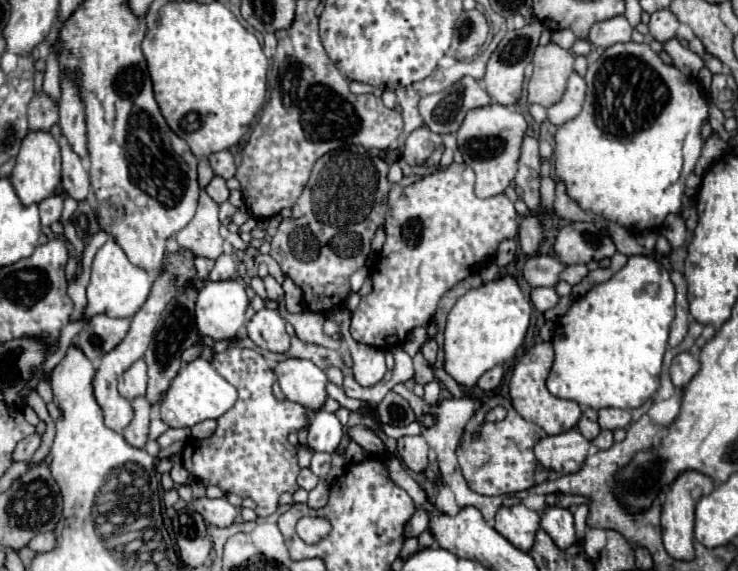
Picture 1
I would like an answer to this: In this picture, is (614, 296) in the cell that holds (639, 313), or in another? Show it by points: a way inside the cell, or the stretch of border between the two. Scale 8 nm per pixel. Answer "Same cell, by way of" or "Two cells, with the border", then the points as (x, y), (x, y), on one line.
Same cell, by way of (628, 309)

